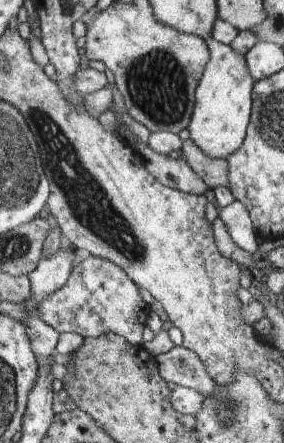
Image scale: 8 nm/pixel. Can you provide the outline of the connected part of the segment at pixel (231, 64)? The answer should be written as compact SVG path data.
M212 37L207 38L206 43L209 50L209 61L195 90L195 107L187 129L190 132L190 140L209 157L226 160L238 150L246 138L253 105L252 91L255 80L248 70L244 54L237 53L229 45L219 43Z

